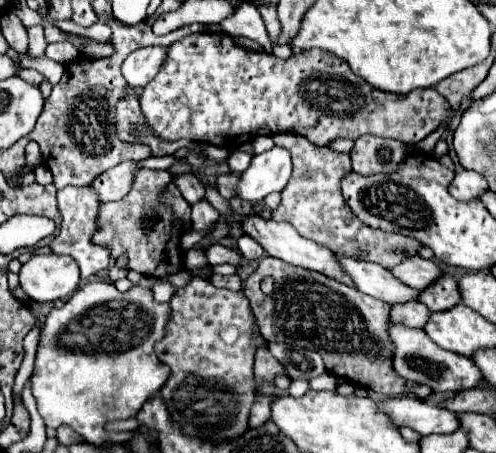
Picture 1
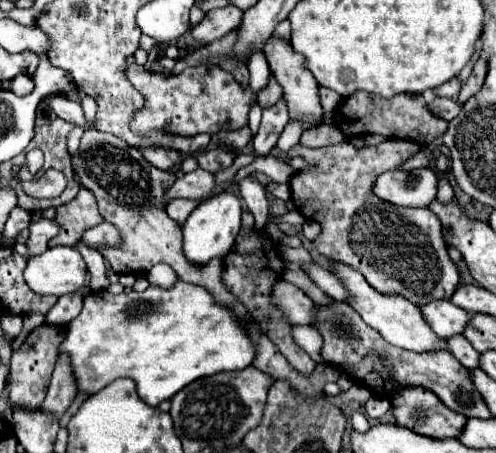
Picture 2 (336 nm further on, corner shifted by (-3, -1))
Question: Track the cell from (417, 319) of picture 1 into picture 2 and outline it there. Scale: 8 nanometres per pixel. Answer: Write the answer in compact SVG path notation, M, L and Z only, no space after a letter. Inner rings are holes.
M462 335L446 339L446 345L448 345L448 351L450 351L466 369L478 367L478 357L480 357L480 353L474 351L474 347L472 347Z

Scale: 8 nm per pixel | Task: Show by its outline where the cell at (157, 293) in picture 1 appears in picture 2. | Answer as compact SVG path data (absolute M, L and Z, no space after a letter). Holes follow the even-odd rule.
M154 265L154 269L150 269L150 271L146 273L146 279L148 279L152 285L164 287L164 289L170 289L174 283L178 283L178 275L176 275L174 269L170 269L168 265Z

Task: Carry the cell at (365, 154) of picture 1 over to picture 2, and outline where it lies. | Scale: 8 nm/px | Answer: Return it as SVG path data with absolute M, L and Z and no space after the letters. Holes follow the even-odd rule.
M426 169L386 171L374 181L374 195L404 207L428 207L436 197L436 173Z

